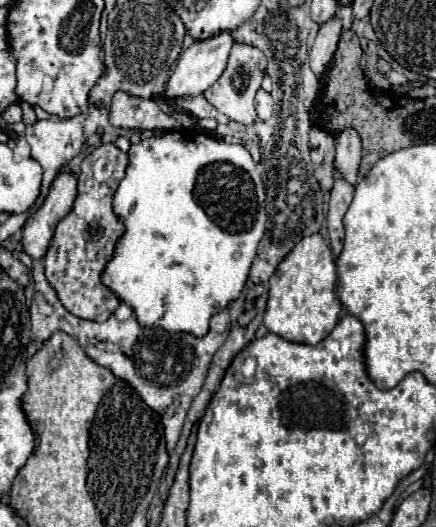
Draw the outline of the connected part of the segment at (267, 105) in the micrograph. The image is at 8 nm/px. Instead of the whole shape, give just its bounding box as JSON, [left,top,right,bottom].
[255,88,273,120]

